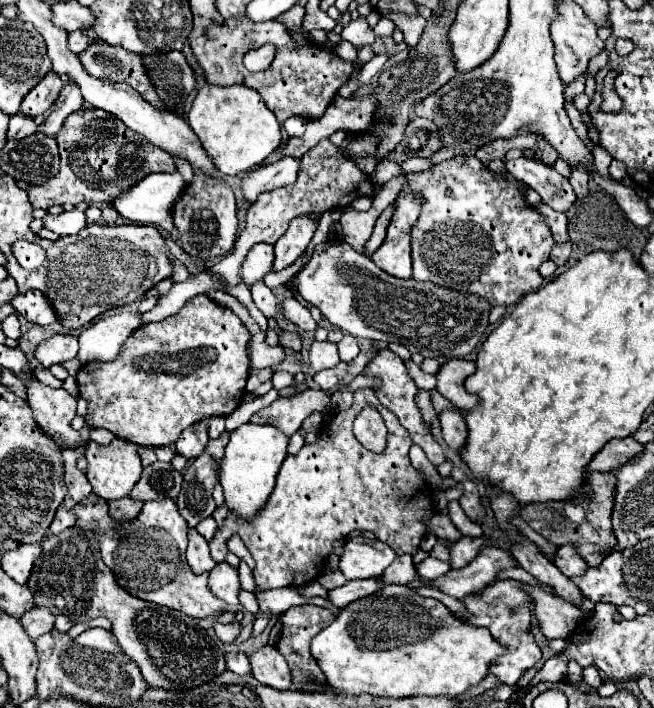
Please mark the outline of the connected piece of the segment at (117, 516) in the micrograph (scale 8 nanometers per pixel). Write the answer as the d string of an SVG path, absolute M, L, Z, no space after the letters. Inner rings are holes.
M120 498L120 500L108 502L108 506L110 506L110 516L112 516L114 520L122 522L122 520L132 520L132 518L136 518L138 512L140 512L140 508L144 506L144 502L132 500L132 498Z

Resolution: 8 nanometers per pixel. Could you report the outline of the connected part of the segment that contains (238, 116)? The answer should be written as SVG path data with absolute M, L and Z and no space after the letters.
M202 86L188 112L188 124L200 138L216 168L226 174L242 174L260 166L282 142L282 130L272 110L248 86Z

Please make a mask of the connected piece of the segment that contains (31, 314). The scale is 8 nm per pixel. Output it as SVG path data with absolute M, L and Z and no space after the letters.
M32 290L32 292L16 296L12 300L12 306L16 308L18 314L26 316L28 320L40 326L48 326L58 318L56 310L52 310L52 304L48 304L48 296L44 296L44 292L40 290Z

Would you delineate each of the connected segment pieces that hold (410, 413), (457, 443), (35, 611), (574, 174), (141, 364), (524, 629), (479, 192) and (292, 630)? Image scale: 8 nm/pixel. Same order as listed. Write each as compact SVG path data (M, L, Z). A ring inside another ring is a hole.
M388 348L378 350L378 354L368 362L364 374L368 374L368 376L378 376L378 378L382 380L380 388L374 388L376 394L378 394L378 400L382 402L382 406L386 406L388 410L392 410L392 412L398 416L400 424L402 424L402 426L408 430L408 434L412 436L412 442L418 444L418 446L422 446L422 450L426 452L426 456L430 458L430 462L432 462L434 466L442 464L442 462L444 462L442 448L440 448L440 444L434 440L434 436L432 436L428 424L424 422L424 418L422 418L422 414L420 414L420 408L418 408L416 402L414 402L414 398L416 398L416 394L418 394L418 386L416 386L416 382L412 380L410 372L408 372L408 368L406 368L406 364L404 364L404 360L402 360L400 356L396 356L396 354L394 354L392 350L388 350Z
M442 412L440 424L442 424L442 436L444 436L446 444L454 452L460 452L468 440L468 426L466 426L464 418L458 412Z
M34 606L22 616L22 624L30 634L30 638L38 638L44 632L50 632L54 628L54 614L48 612L48 608Z
M578 164L576 168L570 168L570 184L574 186L578 198L588 194L588 172L582 164Z
M206 294L194 296L172 318L136 328L124 342L116 360L94 362L80 368L76 380L80 396L88 400L86 422L94 428L106 428L118 438L138 446L170 446L198 420L230 416L242 402L248 380L248 340L250 332L232 310L212 302Z
M496 580L484 592L480 592L476 596L466 596L462 600L468 610L468 616L464 618L464 622L486 626L498 642L510 646L510 652L504 654L502 658L498 658L490 668L490 672L496 674L500 678L500 682L506 682L510 686L516 686L520 676L542 658L540 648L529 631L531 619L525 619L527 616L522 617L523 611L530 616L530 604L532 604L532 598L524 590L524 586L526 584L518 582L518 580Z
M456 156L440 162L432 170L414 172L408 180L410 188L424 196L422 214L412 228L414 280L456 288L460 292L472 292L488 300L492 306L506 308L514 306L528 292L534 292L544 284L538 266L548 260L548 252L556 242L552 240L552 232L544 224L542 216L526 202L518 190L520 184L510 174L494 176L480 160L476 160L476 156ZM448 188L452 194L446 194Z
M302 604L302 606L294 606L294 608L286 610L286 614L280 616L280 620L282 620L282 636L280 636L280 642L276 644L276 648L282 652L282 656L286 658L288 666L290 666L292 682L304 684L304 680L316 680L316 684L326 684L324 672L320 672L316 658L310 654L310 642L320 630L324 630L334 620L334 614L316 604Z

